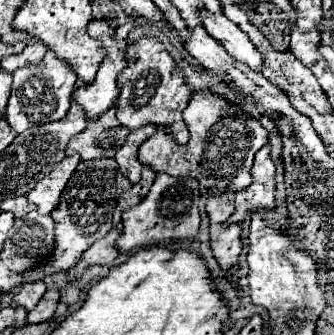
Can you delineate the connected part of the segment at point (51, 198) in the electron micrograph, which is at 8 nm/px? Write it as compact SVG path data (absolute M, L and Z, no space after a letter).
M73 154L69 158L63 158L57 168L45 176L29 194L27 194L27 200L33 202L37 206L37 212L43 214L43 216L49 216L55 206L59 204L59 198L61 198L61 192L69 180L69 176L73 174L75 166L79 162L79 156Z

